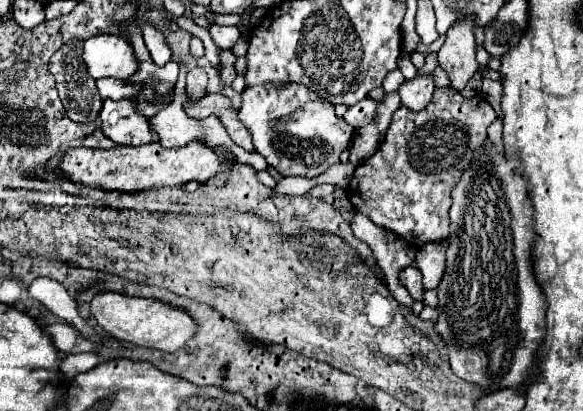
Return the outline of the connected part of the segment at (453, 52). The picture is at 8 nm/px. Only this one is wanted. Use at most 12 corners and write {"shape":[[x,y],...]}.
{"shape":[[463,19],[447,31],[437,53],[453,91],[463,91],[479,69],[475,23]]}

